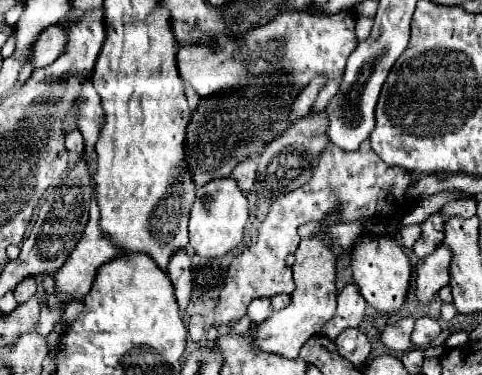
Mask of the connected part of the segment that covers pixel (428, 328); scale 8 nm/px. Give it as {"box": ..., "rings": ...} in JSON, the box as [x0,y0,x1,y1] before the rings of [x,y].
{"box":[412,316,442,348],"rings":[[[422,316],[416,320],[414,332],[412,332],[412,344],[418,348],[426,348],[436,336],[440,336],[440,332],[442,332],[442,328],[436,318]]]}

